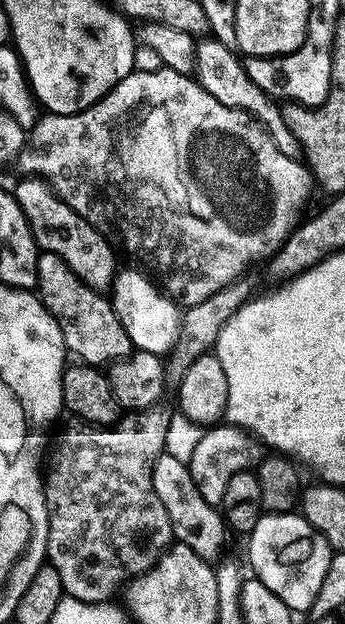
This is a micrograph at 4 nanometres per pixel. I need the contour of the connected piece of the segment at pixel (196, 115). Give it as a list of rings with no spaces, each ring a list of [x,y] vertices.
[[[165,68],[149,73],[134,71],[126,75],[126,79],[118,82],[101,101],[80,113],[48,113],[41,116],[30,130],[30,136],[20,152],[18,165],[25,169],[25,174],[44,178],[66,204],[74,207],[74,211],[78,211],[78,215],[86,219],[86,223],[90,223],[98,232],[115,242],[121,250],[124,248],[126,252],[141,257],[149,265],[149,270],[157,269],[164,276],[163,284],[167,292],[185,306],[197,305],[202,303],[202,299],[210,299],[214,291],[222,291],[222,287],[249,272],[255,266],[252,265],[255,261],[260,261],[263,257],[271,258],[297,227],[302,217],[300,212],[308,201],[310,187],[314,183],[305,162],[296,157],[282,155],[282,151],[274,147],[274,141],[256,118],[241,109],[226,107],[226,103],[218,103],[218,99],[214,99],[210,91],[206,91],[196,82],[195,76]]]

